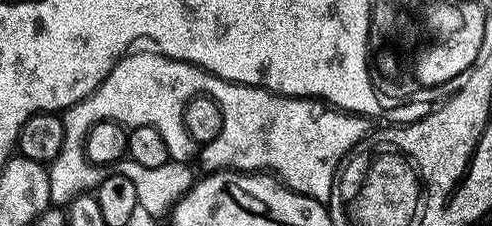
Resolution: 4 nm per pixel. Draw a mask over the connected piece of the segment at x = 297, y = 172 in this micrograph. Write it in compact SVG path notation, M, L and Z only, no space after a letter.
M160 52L133 53L122 56L93 93L64 111L63 148L47 166L52 205L68 207L75 197L100 187L103 170L87 160L85 137L96 122L106 121L108 110L145 110L144 121L161 128L169 118L168 106L184 107L186 94L213 98L221 109L223 142L229 145L231 153L241 154L249 149L249 162L253 165L250 167L260 167L257 165L265 158L270 166L266 167L280 175L286 186L299 188L306 199L322 204L328 203L332 194L334 197L335 179L343 163L370 137L370 119L362 114L348 114L316 98L284 98L259 86L241 86Z

